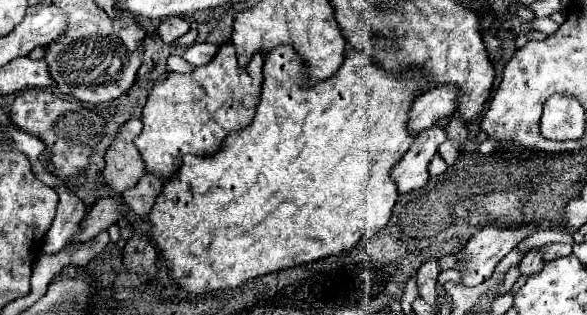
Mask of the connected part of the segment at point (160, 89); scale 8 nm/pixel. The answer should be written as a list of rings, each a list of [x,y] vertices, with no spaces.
[[[222,44],[216,58],[210,64],[196,68],[192,74],[174,74],[172,72],[172,74],[168,74],[168,78],[164,82],[156,82],[154,88],[150,90],[146,106],[142,110],[144,128],[134,142],[142,154],[146,172],[152,172],[160,178],[172,178],[180,170],[184,154],[194,154],[194,156],[202,156],[202,158],[212,156],[212,154],[220,152],[228,134],[238,132],[244,126],[248,126],[254,118],[254,110],[256,110],[258,98],[262,94],[262,80],[264,80],[262,64],[264,64],[264,58],[260,54],[256,54],[252,58],[252,62],[244,70],[240,70],[234,46]]]

